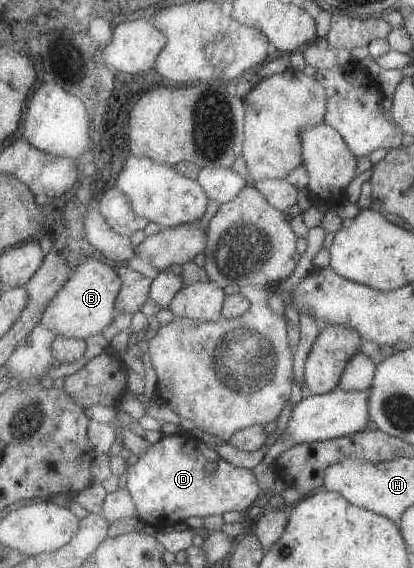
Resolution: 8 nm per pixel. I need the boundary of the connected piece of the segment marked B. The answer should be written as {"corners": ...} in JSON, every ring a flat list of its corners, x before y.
{"corners":[[97,257,85,258,74,264,71,279,47,306,41,324,69,339,87,340,89,336,97,336,111,325,117,315,117,298,122,284,117,269]]}

